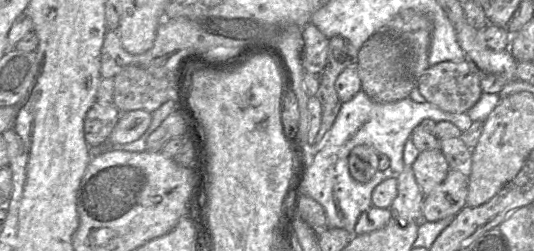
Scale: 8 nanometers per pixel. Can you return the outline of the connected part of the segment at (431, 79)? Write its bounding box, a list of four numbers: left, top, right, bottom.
[417,61,481,113]

